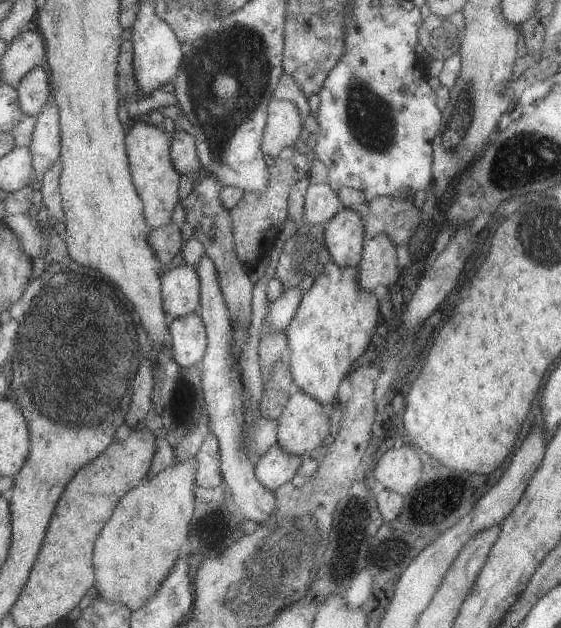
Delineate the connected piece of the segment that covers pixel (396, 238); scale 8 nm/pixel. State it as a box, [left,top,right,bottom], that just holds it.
[364,196,420,246]

